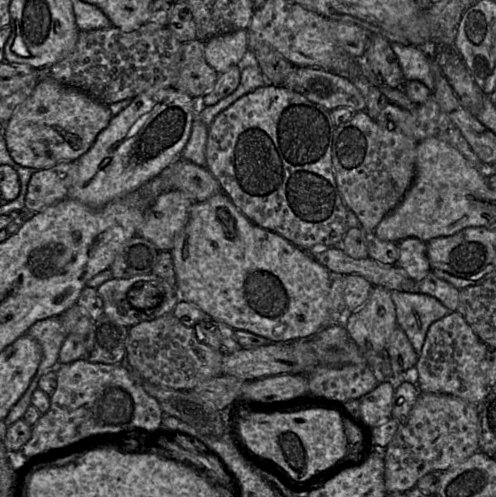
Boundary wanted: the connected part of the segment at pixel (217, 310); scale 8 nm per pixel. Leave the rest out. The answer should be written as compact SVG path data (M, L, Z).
M222 191L203 202L194 201L190 209L188 223L176 238L171 255L176 273L176 289L180 299L198 307L209 316L208 319L214 322L222 322L234 330L244 330L265 337L272 343L310 338L310 336L318 333L328 323L330 314L329 292L333 275L307 251L295 246L279 234L268 231L251 222Z

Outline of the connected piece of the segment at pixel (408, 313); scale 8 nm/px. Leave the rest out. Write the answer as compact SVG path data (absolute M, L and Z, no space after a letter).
M392 291L391 298L397 326L405 332L419 356L430 325L445 317L450 310L435 297L423 293Z

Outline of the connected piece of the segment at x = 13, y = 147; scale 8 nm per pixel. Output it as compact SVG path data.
M44 77L35 85L32 94L13 112L6 125L4 139L10 156L17 164L38 171L61 162L77 161L91 148L111 118L107 105L79 89L62 84L51 77Z

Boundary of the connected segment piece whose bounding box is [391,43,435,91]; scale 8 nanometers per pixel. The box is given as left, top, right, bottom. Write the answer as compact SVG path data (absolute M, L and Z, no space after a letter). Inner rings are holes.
M392 43L391 47L398 59L404 81L418 80L432 91L435 79L431 62L435 60L426 53L426 50L401 43Z

